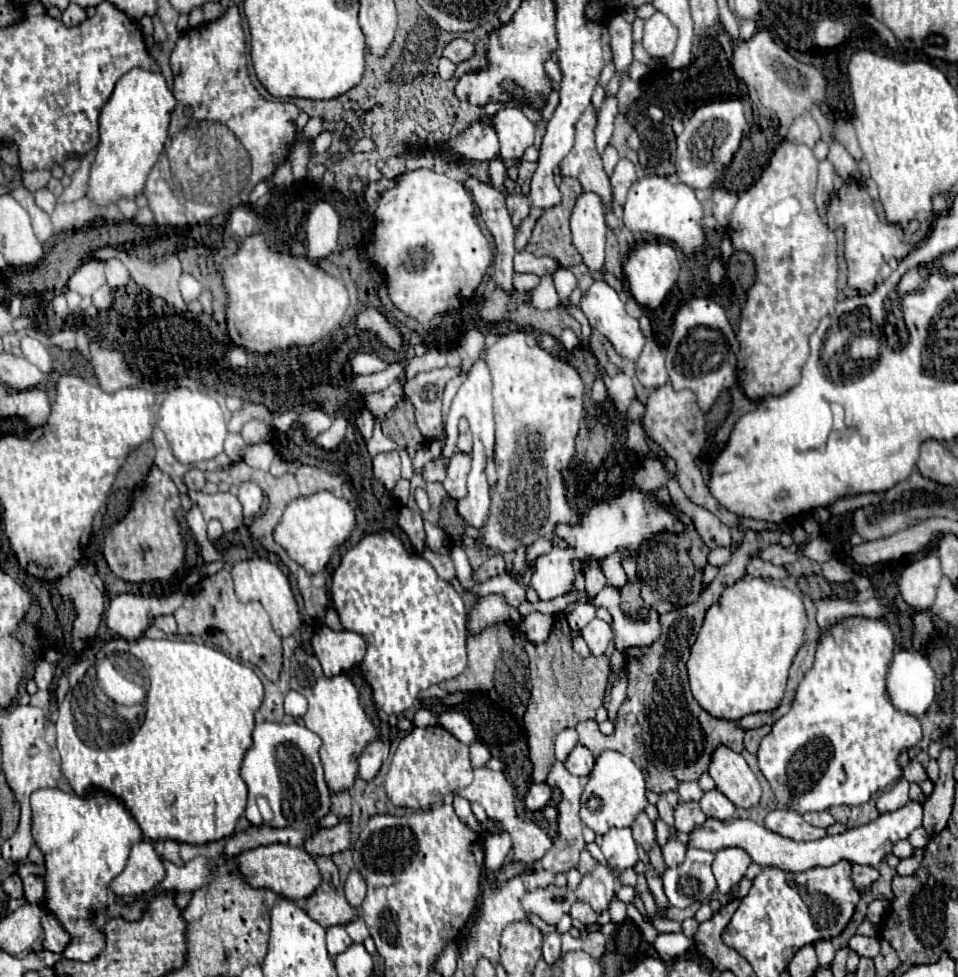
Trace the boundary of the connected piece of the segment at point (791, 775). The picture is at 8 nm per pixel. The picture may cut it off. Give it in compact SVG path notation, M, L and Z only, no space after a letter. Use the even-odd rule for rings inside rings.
M846 617L820 633L814 665L804 675L792 709L772 725L772 731L762 739L758 749L760 771L772 785L778 803L798 813L824 811L844 803L862 805L874 793L884 791L902 777L898 755L922 739L922 729L916 717L898 713L890 701L886 701L886 665L890 663L892 651L894 633L890 625L880 619Z

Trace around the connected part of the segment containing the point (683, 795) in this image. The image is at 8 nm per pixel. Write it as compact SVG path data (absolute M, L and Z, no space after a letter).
M684 781L682 785L678 785L678 795L680 795L680 801L700 801L704 791L698 787L696 781Z

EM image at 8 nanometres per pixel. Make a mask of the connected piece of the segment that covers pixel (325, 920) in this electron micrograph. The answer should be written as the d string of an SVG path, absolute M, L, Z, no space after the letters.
M316 857L316 863L322 873L322 885L312 897L306 899L304 909L322 927L348 925L356 921L358 911L344 897L344 889L340 885L340 871L336 863L330 857Z

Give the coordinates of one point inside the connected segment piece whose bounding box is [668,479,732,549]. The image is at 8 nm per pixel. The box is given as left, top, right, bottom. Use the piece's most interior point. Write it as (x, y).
(715, 534)

